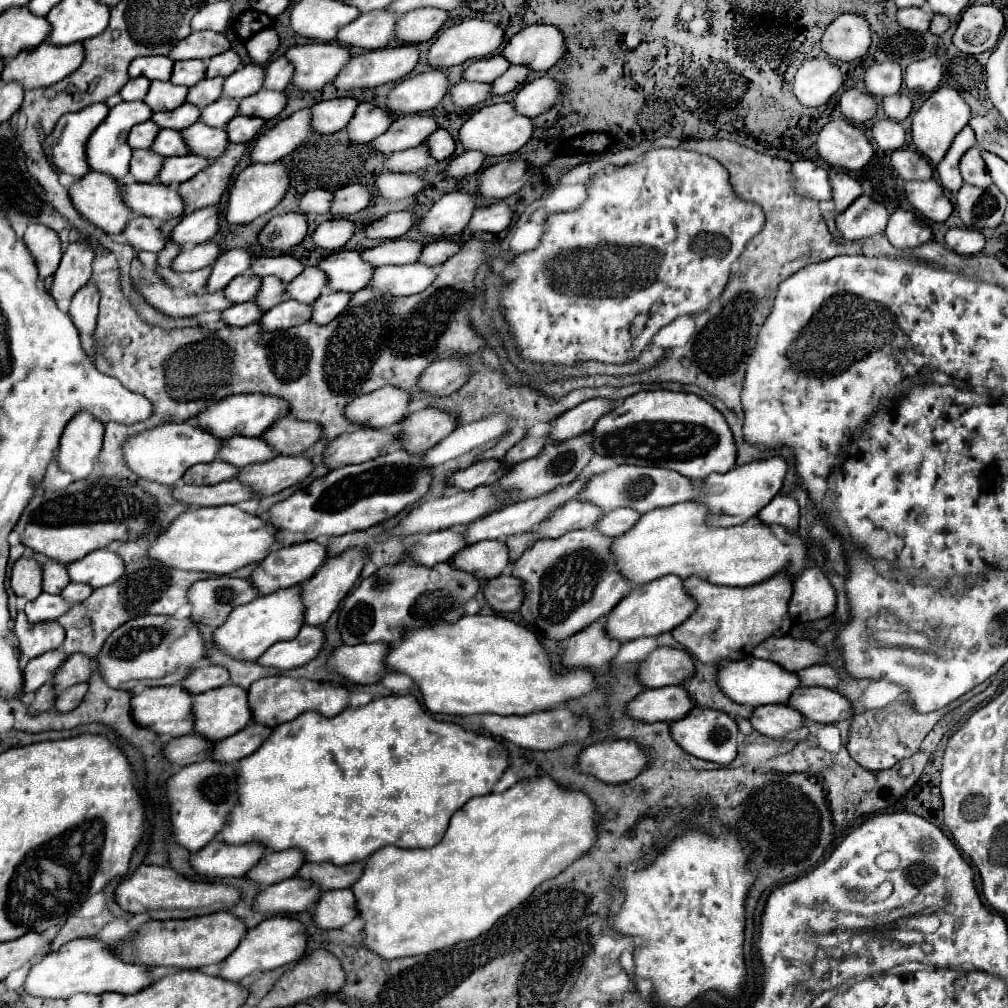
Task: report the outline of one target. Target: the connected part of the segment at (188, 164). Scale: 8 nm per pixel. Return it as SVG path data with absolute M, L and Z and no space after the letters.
M183 155L183 157L169 157L163 163L159 181L163 185L171 185L171 183L183 183L191 177L195 177L201 169L209 167L211 161L203 155Z

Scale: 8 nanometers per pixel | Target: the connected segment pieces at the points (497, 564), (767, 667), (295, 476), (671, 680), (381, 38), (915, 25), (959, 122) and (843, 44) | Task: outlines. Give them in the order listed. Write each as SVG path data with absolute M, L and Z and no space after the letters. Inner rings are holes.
M479 541L469 545L469 549L459 551L451 563L463 571L475 573L479 579L489 581L491 577L499 577L511 563L509 547L501 541Z
M747 657L743 661L729 661L727 665L719 667L719 685L723 685L723 693L727 693L733 701L739 701L743 705L759 707L759 705L771 705L771 703L789 703L791 693L801 687L797 673L791 673L783 669L781 665L775 665L773 661L763 661L755 657Z
M279 455L265 465L249 465L239 471L239 479L249 483L259 497L275 495L291 485L301 483L313 473L313 461L307 455Z
M657 647L639 667L639 677L647 687L683 685L695 673L695 663L685 649Z
M383 9L383 11L369 11L361 13L353 23L343 27L337 35L337 41L349 47L361 49L381 49L387 47L395 35L397 13Z
M907 7L907 9L899 9L897 13L897 21L901 27L911 31L921 31L921 33L929 29L931 19L933 19L933 13L927 13L921 7Z
M941 87L913 115L913 125L911 125L913 143L925 157L931 159L933 165L937 165L943 159L943 155L947 153L955 135L967 125L969 119L971 119L971 109L963 101L963 97L951 87Z
M845 13L839 15L821 39L821 49L833 61L855 61L863 57L871 43L871 29L865 17Z

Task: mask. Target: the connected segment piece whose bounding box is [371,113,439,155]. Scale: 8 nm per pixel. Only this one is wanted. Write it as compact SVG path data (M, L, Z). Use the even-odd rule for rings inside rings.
M421 113L405 115L405 117L397 117L391 129L379 135L375 141L371 141L371 145L381 153L391 155L395 151L411 149L415 145L425 143L427 137L435 133L437 129L439 125L433 115L421 115Z

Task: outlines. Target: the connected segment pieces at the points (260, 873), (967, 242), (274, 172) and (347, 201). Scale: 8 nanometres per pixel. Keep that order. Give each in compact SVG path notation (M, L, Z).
M287 849L287 851L267 851L267 855L255 865L247 877L261 883L261 885L273 885L279 881L285 881L289 877L295 877L297 871L303 867L305 857L299 849Z
M949 229L945 235L947 247L959 255L975 255L985 247L985 237L975 229Z
M281 161L269 163L269 165L251 163L247 169L243 169L239 173L239 177L235 179L235 183L231 187L229 203L227 203L227 221L235 223L235 225L251 223L259 215L271 211L285 197L289 185L291 185L291 173L289 173L289 167L283 165Z
M347 185L335 191L331 213L335 217L347 217L361 209L367 209L371 205L371 199L373 195L365 185Z

